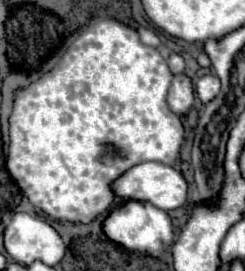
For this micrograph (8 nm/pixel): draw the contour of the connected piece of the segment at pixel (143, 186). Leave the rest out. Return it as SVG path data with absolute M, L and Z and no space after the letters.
M142 162L128 168L110 184L114 196L150 202L160 210L176 210L186 202L186 180L178 170L158 162Z

